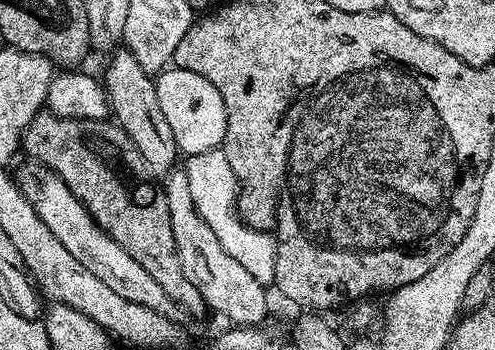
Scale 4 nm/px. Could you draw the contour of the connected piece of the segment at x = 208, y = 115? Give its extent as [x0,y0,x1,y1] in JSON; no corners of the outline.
[154,66,227,157]

